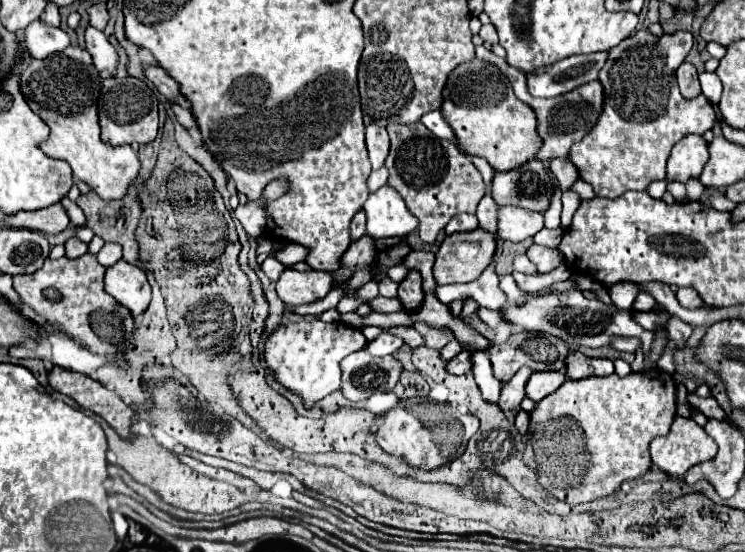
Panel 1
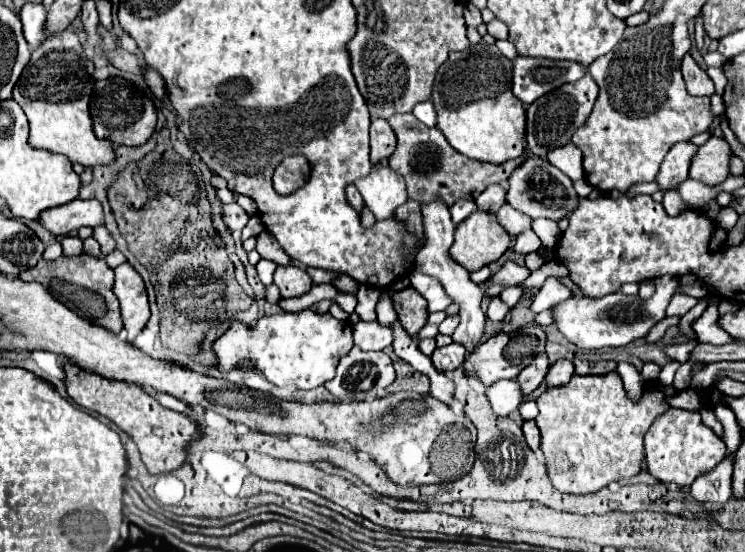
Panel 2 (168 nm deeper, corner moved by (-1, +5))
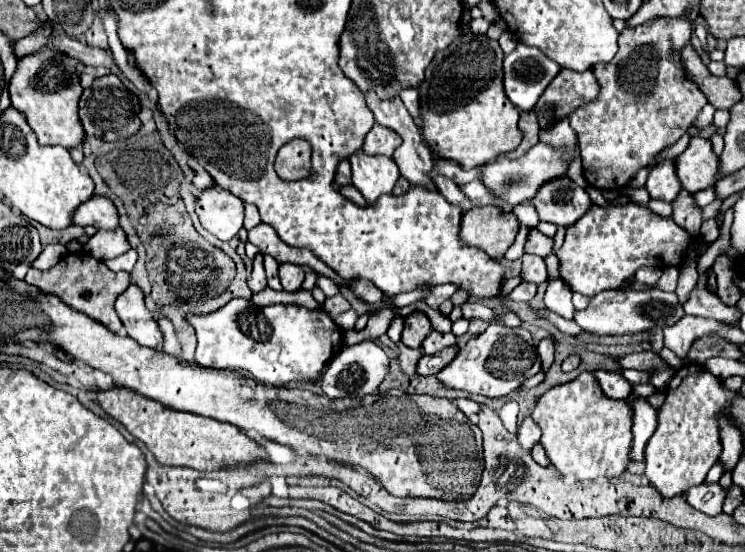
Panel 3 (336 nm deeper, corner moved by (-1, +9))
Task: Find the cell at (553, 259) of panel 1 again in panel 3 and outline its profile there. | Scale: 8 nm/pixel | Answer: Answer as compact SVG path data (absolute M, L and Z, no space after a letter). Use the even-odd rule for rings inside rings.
M523 254L523 266L521 266L521 280L523 282L533 282L541 284L547 280L547 270L545 270L545 260L535 254Z

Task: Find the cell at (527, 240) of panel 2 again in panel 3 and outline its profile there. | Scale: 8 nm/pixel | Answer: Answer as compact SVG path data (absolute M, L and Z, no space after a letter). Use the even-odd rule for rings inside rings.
M519 226L519 232L517 232L517 238L515 238L515 242L511 244L511 248L507 250L507 254L505 254L505 258L507 260L517 260L517 258L521 258L523 254L525 254L525 240L527 240L527 236L529 236L529 228L527 226Z

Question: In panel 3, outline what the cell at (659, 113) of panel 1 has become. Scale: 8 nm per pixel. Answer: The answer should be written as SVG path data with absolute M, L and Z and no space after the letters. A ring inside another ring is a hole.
M683 14L679 18L653 18L641 26L625 28L619 34L619 52L611 62L595 64L593 74L601 84L601 94L583 110L575 110L569 116L571 128L579 138L579 150L583 160L583 174L589 186L597 190L619 190L625 188L633 176L655 164L657 156L673 146L697 120L699 112L707 104L705 94L695 82L687 80L681 64L681 48L691 40L691 20Z

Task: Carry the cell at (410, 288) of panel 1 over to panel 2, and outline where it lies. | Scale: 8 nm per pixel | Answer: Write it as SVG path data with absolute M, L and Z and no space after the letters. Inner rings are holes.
M385 288L383 292L389 292L393 296L395 312L399 316L401 326L409 332L411 338L415 338L419 334L419 330L425 326L427 316L429 316L427 300L413 288L405 288L401 292L391 292L389 288Z

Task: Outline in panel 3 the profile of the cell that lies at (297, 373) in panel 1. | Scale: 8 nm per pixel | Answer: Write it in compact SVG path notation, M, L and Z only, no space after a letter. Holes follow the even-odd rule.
M233 298L223 308L207 316L189 316L189 322L193 324L199 340L195 354L195 362L199 362L199 366L217 370L247 370L255 380L271 386L283 386L287 382L319 380L323 376L323 368L329 364L329 360L335 358L335 354L343 346L343 330L321 308L307 310L285 304L259 308L249 306L249 300Z

